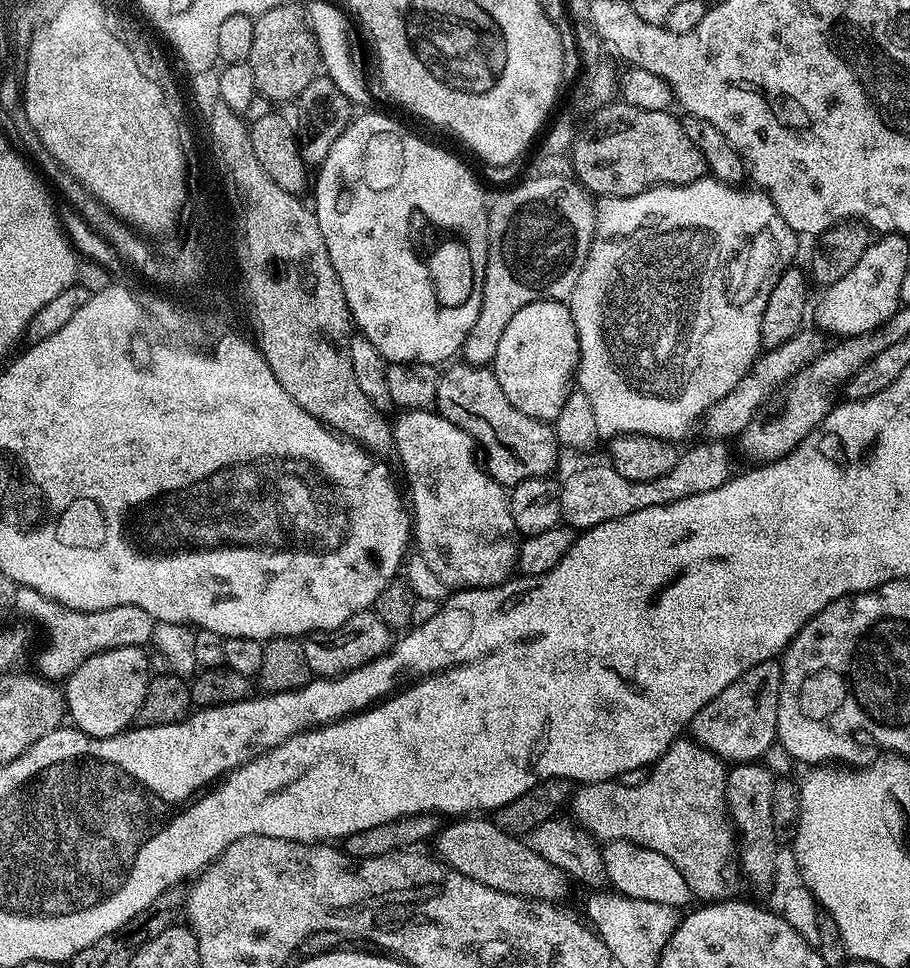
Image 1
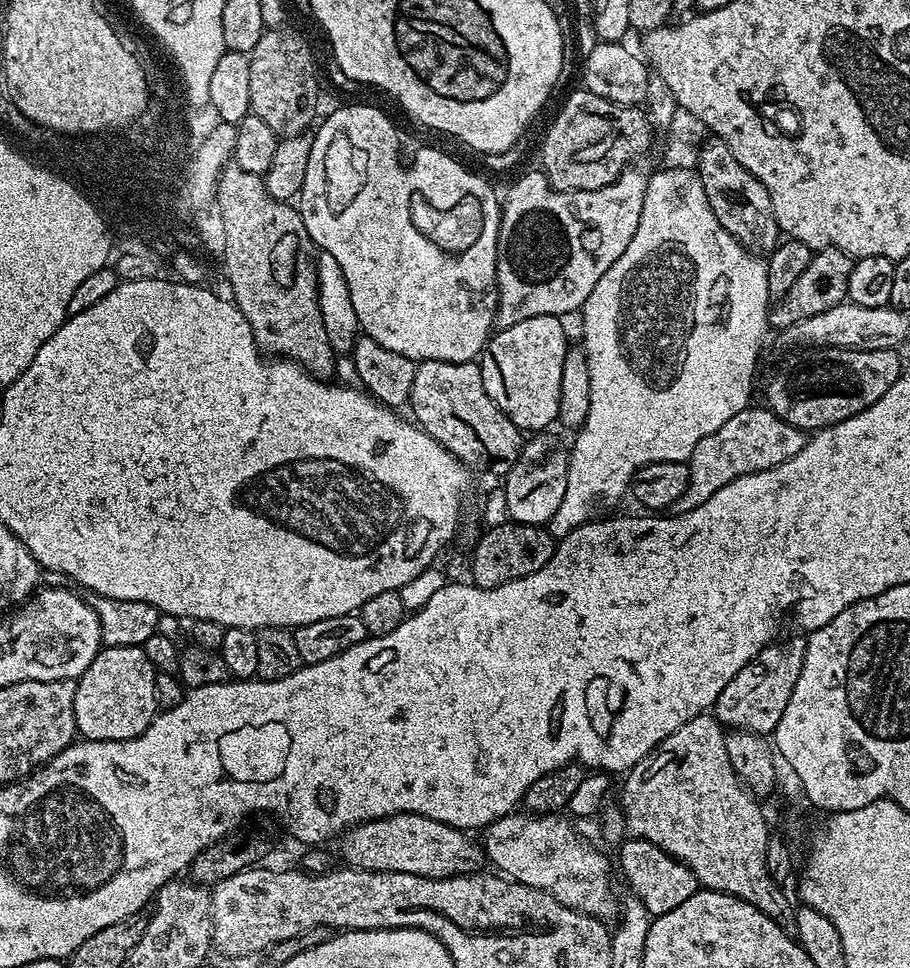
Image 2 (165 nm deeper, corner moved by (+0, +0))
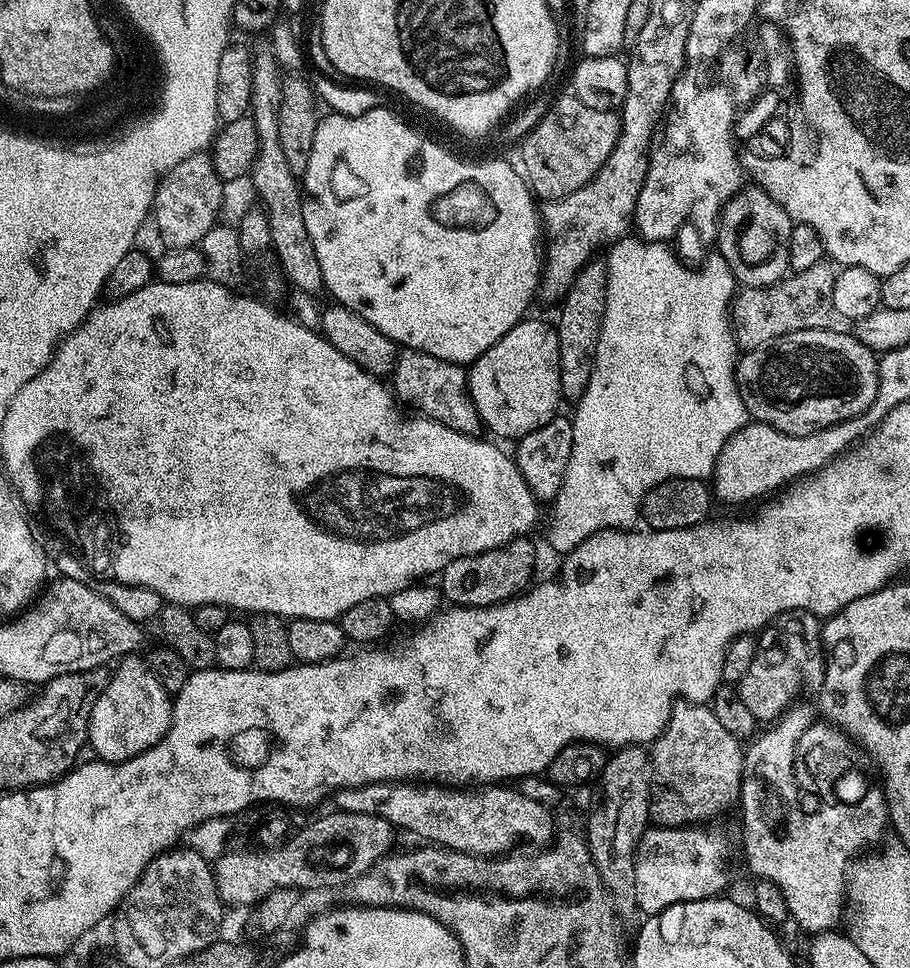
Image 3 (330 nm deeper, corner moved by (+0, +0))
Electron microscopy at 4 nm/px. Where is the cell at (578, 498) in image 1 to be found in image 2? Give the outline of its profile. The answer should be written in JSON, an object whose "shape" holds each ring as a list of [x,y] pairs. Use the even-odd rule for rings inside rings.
{"shape":[[[749,406],[734,414],[714,434],[706,434],[698,446],[694,446],[690,471],[692,477],[686,486],[686,494],[672,503],[673,513],[694,510],[694,506],[702,506],[710,494],[718,494],[722,486],[734,482],[734,478],[742,478],[746,474],[754,474],[762,470],[770,470],[786,458],[794,458],[798,450],[802,450],[805,433],[793,424],[787,424],[782,418],[772,413],[771,408]]]}

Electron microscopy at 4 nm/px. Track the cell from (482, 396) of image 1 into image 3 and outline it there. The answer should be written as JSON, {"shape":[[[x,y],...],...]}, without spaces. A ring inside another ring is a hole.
{"shape":[[[406,348],[396,357],[396,370],[390,377],[390,384],[394,392],[396,387],[395,395],[401,401],[417,404],[420,407],[417,409],[429,420],[437,420],[459,432],[476,434],[481,431],[480,415],[468,393],[468,373],[461,365]]]}

